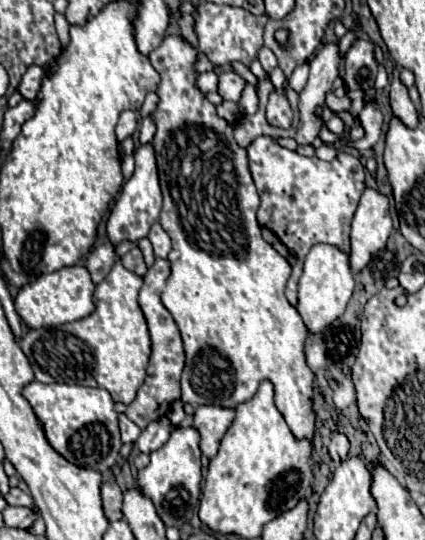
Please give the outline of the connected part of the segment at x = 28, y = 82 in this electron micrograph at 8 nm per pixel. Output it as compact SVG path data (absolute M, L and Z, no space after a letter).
M29 66L27 68L27 72L23 74L23 80L19 84L19 94L23 96L23 100L35 100L45 72L47 72L47 66Z

